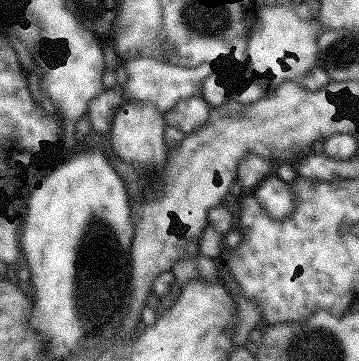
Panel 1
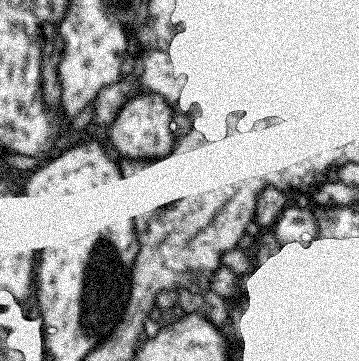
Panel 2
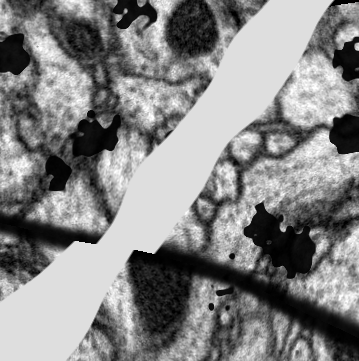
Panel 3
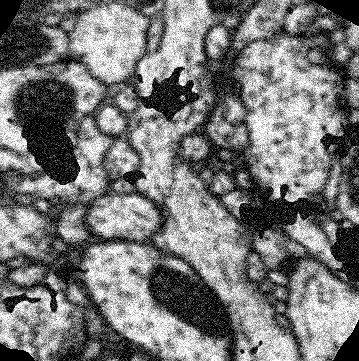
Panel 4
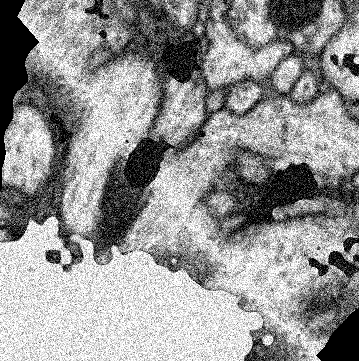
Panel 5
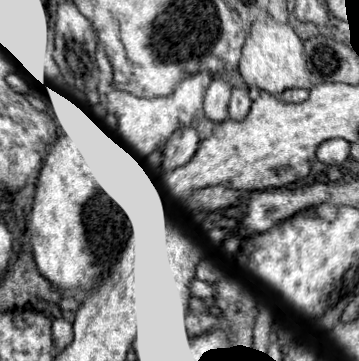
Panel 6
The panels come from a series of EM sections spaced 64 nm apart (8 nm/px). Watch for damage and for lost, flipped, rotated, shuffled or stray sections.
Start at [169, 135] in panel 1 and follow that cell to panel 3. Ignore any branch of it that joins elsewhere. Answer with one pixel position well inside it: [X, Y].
[207, 208]

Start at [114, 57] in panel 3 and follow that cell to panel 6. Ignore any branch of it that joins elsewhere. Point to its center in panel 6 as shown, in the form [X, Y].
[150, 124]

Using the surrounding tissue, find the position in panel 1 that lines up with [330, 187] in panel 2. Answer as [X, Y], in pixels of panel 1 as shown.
[314, 161]

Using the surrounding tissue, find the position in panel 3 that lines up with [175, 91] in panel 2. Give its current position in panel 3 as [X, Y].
[151, 112]

